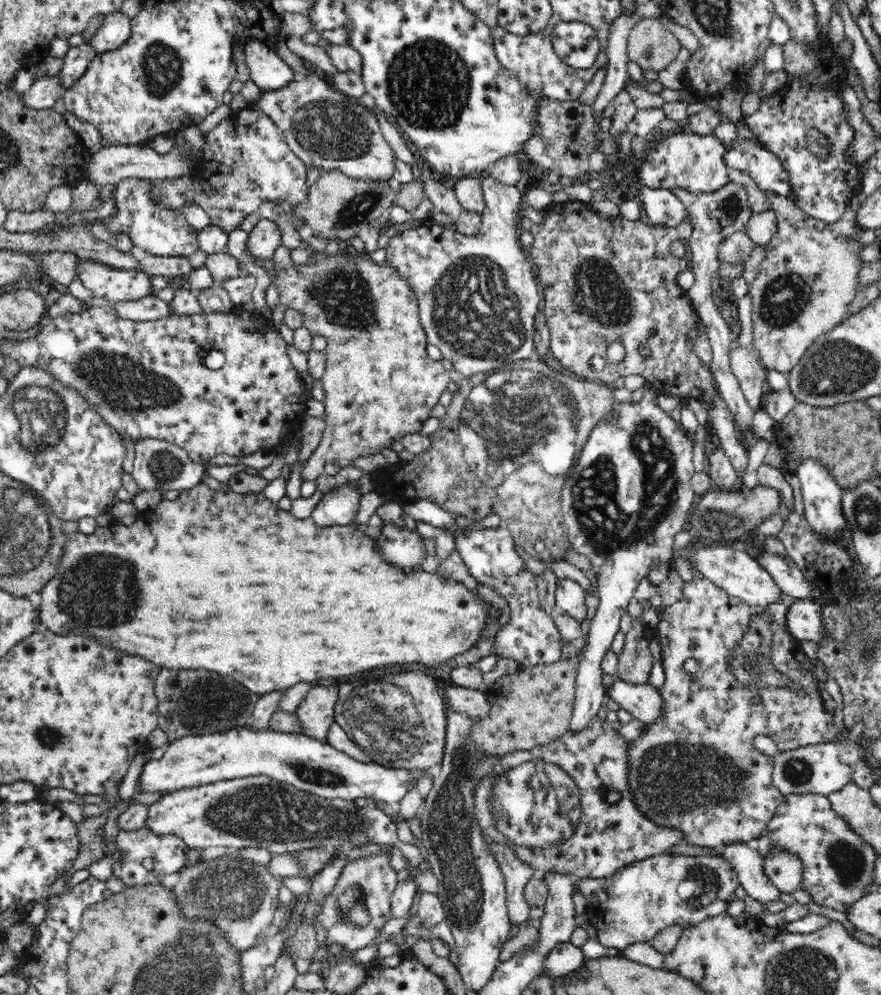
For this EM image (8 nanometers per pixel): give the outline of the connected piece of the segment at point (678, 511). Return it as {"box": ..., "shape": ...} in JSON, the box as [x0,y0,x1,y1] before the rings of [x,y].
{"box":[561,388,696,731],"shape":[[[650,388],[638,402],[628,404],[617,401],[594,426],[562,488],[561,510],[568,529],[570,548],[591,560],[592,570],[597,575],[595,588],[600,599],[587,635],[587,650],[577,668],[576,700],[570,731],[585,730],[596,716],[603,714],[607,699],[602,684],[602,659],[611,649],[615,634],[620,631],[621,616],[627,611],[638,584],[650,572],[652,565],[667,564],[672,558],[674,536],[682,532],[686,516],[694,504],[696,494],[690,484],[690,478],[695,473],[692,439],[680,429],[676,414],[666,413],[658,407],[657,395],[658,391]]]}

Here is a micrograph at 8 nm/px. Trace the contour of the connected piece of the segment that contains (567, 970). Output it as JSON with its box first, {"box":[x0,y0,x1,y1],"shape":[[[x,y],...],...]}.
{"box":[543,941,585,979],"shape":[[[570,941],[561,942],[547,954],[543,970],[554,979],[568,976],[572,971],[582,969],[585,958],[581,948],[574,946]]]}

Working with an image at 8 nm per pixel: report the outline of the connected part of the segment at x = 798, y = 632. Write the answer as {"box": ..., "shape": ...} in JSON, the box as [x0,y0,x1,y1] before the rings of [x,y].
{"box":[785,598,826,646],"shape":[[[795,598],[788,608],[785,628],[798,640],[811,640],[819,646],[826,634],[821,606],[810,599]]]}

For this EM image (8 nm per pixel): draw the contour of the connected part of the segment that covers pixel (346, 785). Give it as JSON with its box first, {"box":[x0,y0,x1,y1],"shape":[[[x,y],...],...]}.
{"box":[139,725,418,802],"shape":[[[250,725],[229,729],[224,733],[207,733],[172,739],[160,760],[146,762],[139,777],[139,792],[167,792],[204,786],[212,782],[267,776],[321,796],[322,798],[373,798],[374,801],[400,802],[415,786],[418,770],[384,767],[380,763],[364,763],[339,752],[328,742],[302,735],[272,730],[255,730]]]}

